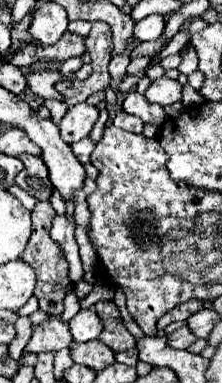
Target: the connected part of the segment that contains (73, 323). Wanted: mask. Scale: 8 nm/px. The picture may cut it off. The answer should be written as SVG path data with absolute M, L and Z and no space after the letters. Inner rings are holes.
M80 309L76 317L70 319L70 333L76 343L86 343L92 339L98 339L102 331L100 317L92 309Z

